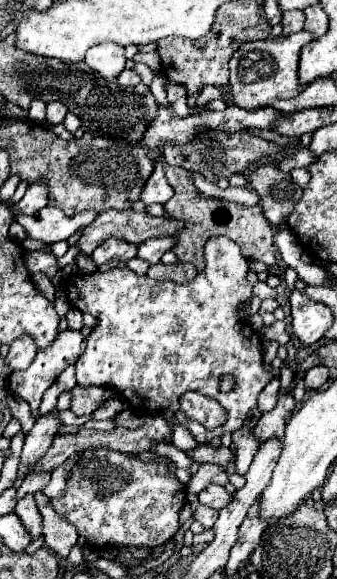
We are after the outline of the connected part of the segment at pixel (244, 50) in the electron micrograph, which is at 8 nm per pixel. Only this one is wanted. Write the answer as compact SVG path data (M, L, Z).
M302 30L288 36L276 36L276 38L242 44L230 60L230 86L232 86L234 104L246 110L256 110L270 104L272 100L298 96L306 88L298 80L300 50L310 40L314 40L314 36Z

